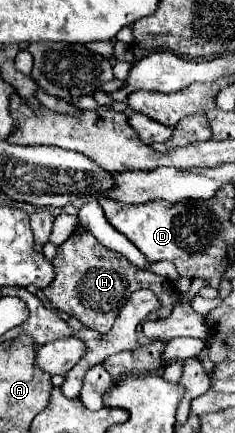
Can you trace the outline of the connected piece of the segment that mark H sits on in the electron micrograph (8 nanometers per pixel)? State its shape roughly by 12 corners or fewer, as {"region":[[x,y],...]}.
{"region":[[86,229],[58,247],[42,291],[54,309],[98,333],[128,297],[152,289],[158,319],[176,297]]}

